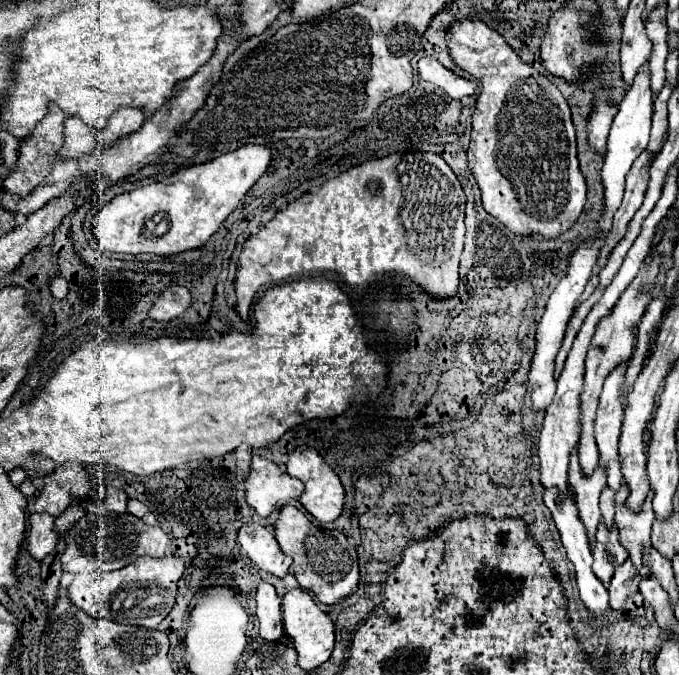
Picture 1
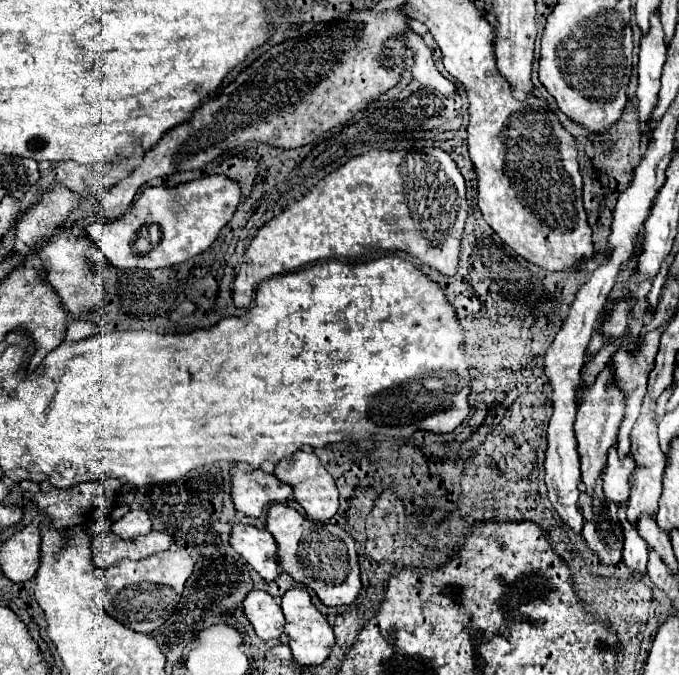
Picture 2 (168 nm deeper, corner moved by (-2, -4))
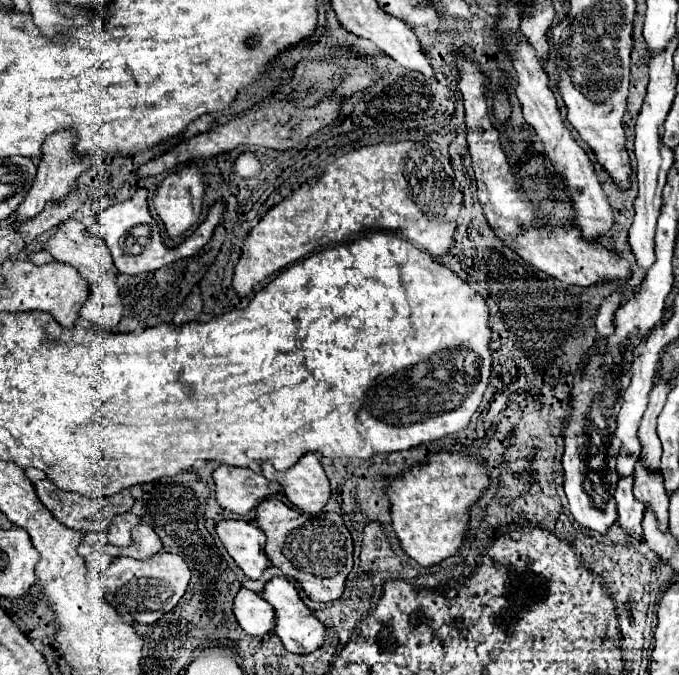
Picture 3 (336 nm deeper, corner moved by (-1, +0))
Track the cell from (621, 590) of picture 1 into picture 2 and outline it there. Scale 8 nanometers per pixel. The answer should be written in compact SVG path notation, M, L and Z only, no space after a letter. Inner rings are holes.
M626 502L620 504L620 524L624 528L624 552L622 552L622 560L624 564L634 570L634 572L646 572L646 564L648 564L648 544L638 536L638 530L626 520Z

